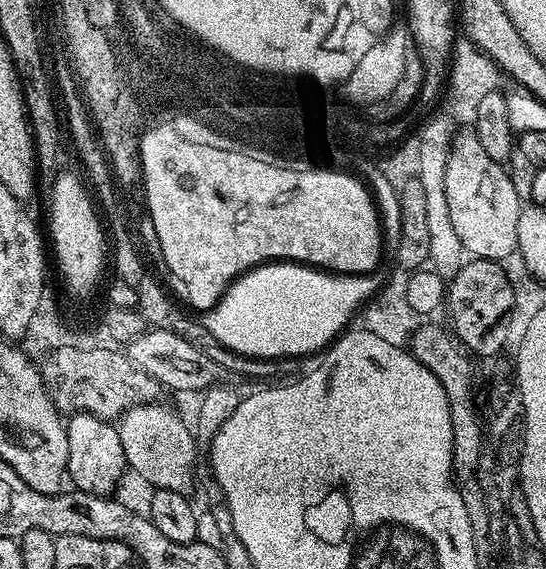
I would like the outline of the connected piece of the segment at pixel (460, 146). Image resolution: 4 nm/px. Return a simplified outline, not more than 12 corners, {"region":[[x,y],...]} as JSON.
{"region":[[475,134],[454,138],[448,213],[470,258],[513,259],[524,200]]}

